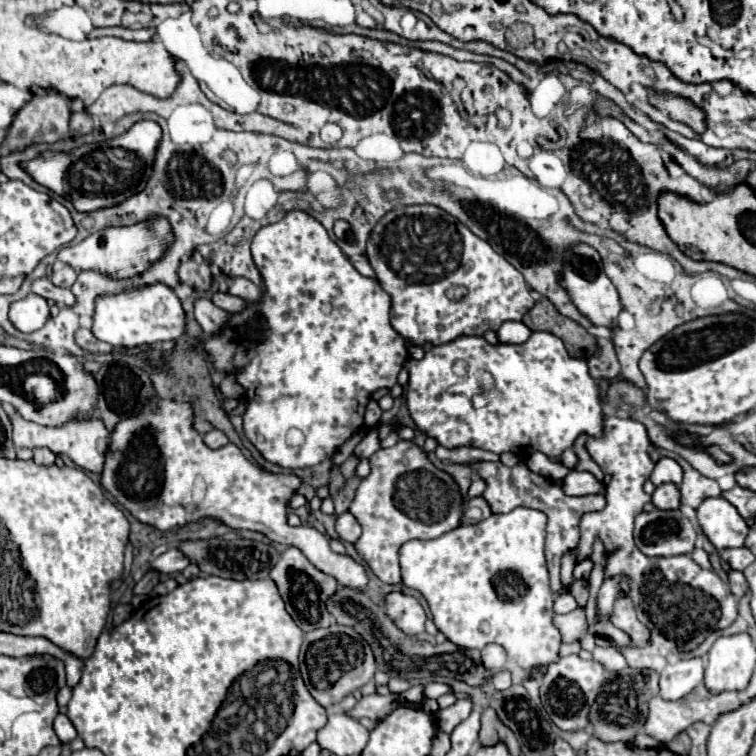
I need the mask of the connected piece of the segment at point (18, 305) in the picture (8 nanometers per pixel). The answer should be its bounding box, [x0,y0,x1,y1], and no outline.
[10,293,50,333]

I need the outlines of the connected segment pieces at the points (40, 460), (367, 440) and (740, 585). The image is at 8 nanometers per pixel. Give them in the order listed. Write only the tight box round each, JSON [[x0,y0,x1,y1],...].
[[34,449,56,467],[354,431,380,459],[728,571,748,599]]

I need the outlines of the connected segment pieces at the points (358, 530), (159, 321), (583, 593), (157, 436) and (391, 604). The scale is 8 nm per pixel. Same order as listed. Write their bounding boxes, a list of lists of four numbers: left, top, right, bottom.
[[336,513,362,543],[92,283,186,347],[570,581,588,607],[100,397,368,593],[386,593,426,635]]

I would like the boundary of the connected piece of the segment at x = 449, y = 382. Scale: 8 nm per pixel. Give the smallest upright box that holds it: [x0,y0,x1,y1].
[404,333,604,459]

